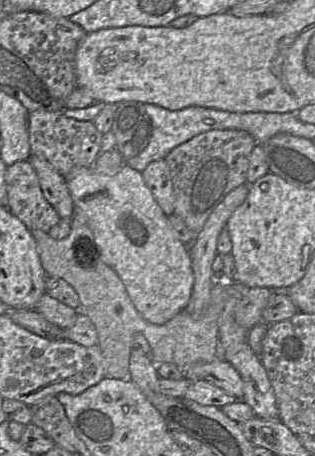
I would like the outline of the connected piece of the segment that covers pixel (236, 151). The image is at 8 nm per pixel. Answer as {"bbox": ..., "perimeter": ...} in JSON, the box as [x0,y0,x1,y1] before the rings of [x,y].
{"bbox":[164,130,257,233],"perimeter":[[[210,130],[172,149],[164,158],[173,182],[175,211],[185,225],[197,233],[216,206],[232,190],[246,183],[250,154],[257,144],[243,130]]]}

